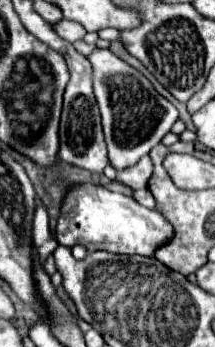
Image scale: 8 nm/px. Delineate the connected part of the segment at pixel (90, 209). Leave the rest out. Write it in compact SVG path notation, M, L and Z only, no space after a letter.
M76 183L64 195L55 233L58 243L66 247L80 243L88 251L104 249L112 253L152 257L154 249L172 237L172 225L128 195L108 191L102 185Z

